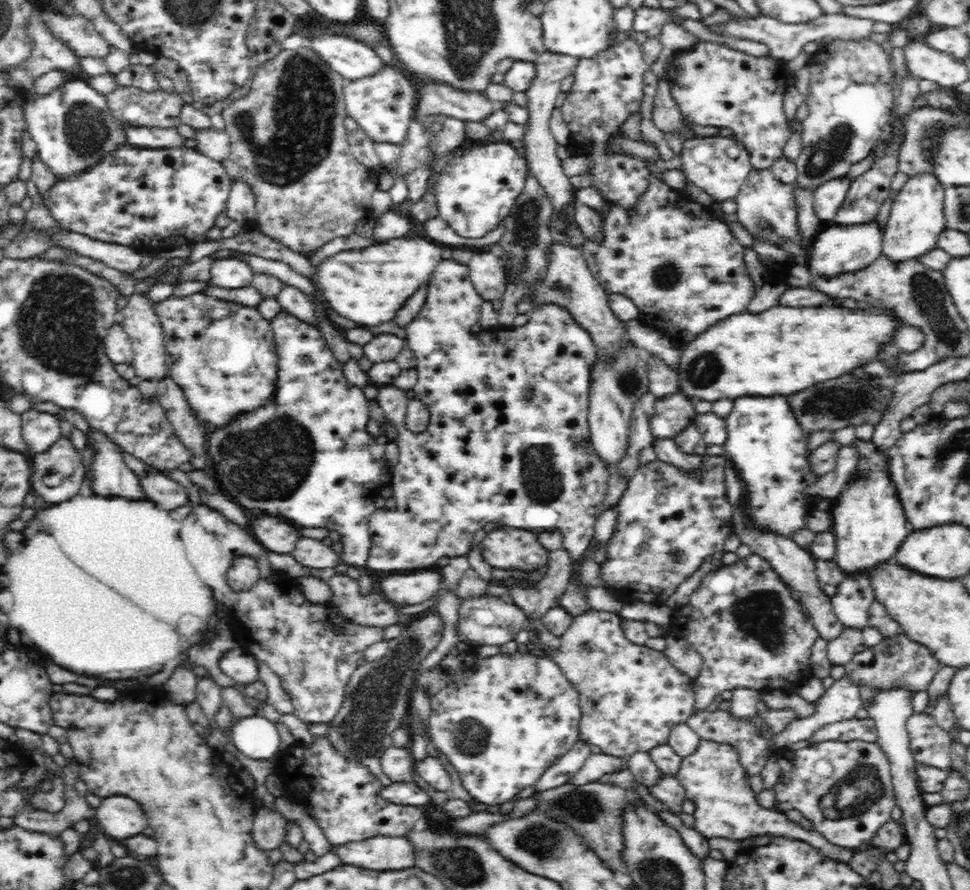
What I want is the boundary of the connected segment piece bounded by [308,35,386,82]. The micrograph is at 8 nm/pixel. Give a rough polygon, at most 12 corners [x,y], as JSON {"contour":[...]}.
{"contour":[[344,36],[308,44],[346,82],[374,76],[384,60],[374,47]]}

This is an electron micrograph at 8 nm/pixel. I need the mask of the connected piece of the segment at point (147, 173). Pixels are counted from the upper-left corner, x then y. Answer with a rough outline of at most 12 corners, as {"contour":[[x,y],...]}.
{"contour":[[118,144],[55,177],[61,227],[194,246],[231,179],[190,146]]}

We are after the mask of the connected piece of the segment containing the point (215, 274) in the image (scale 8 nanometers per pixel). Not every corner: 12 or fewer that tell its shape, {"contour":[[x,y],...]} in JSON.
{"contour":[[214,258],[210,283],[250,286],[254,272],[238,258]]}

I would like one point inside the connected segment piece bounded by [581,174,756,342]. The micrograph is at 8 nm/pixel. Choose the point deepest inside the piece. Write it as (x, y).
(683, 268)

